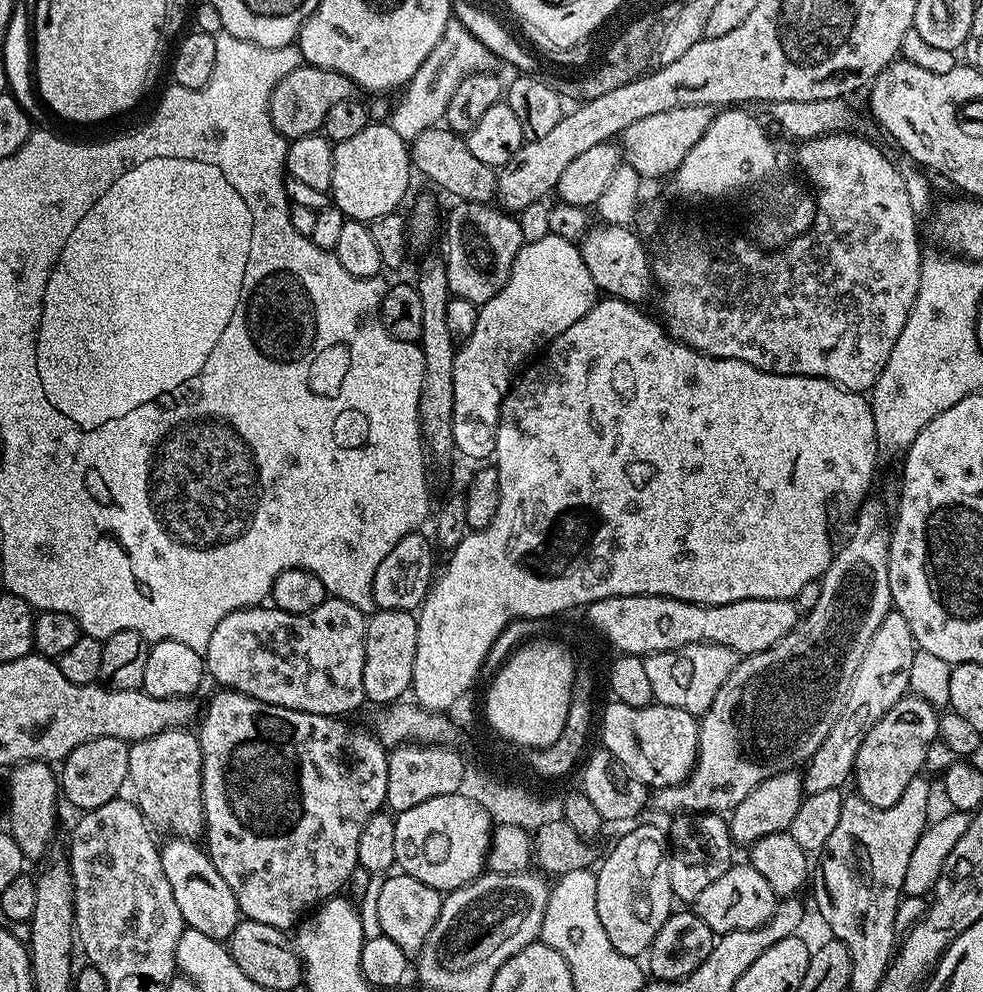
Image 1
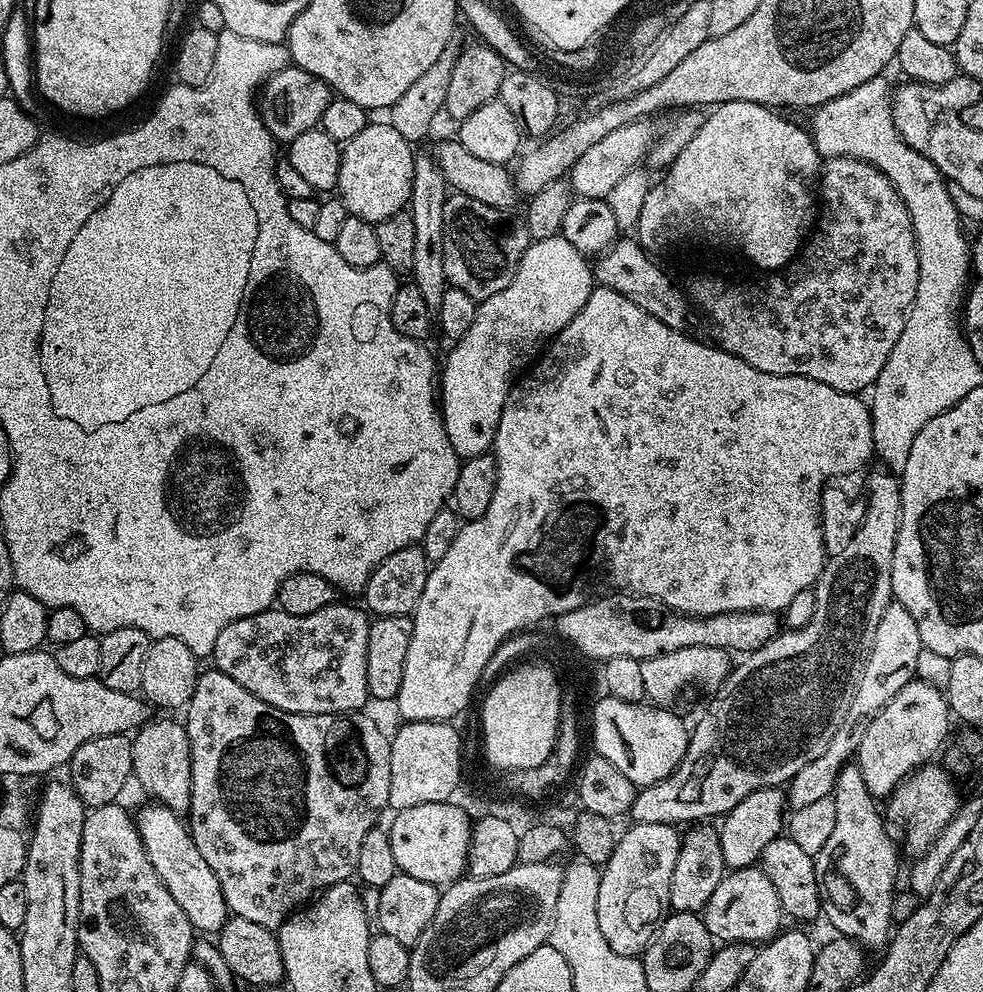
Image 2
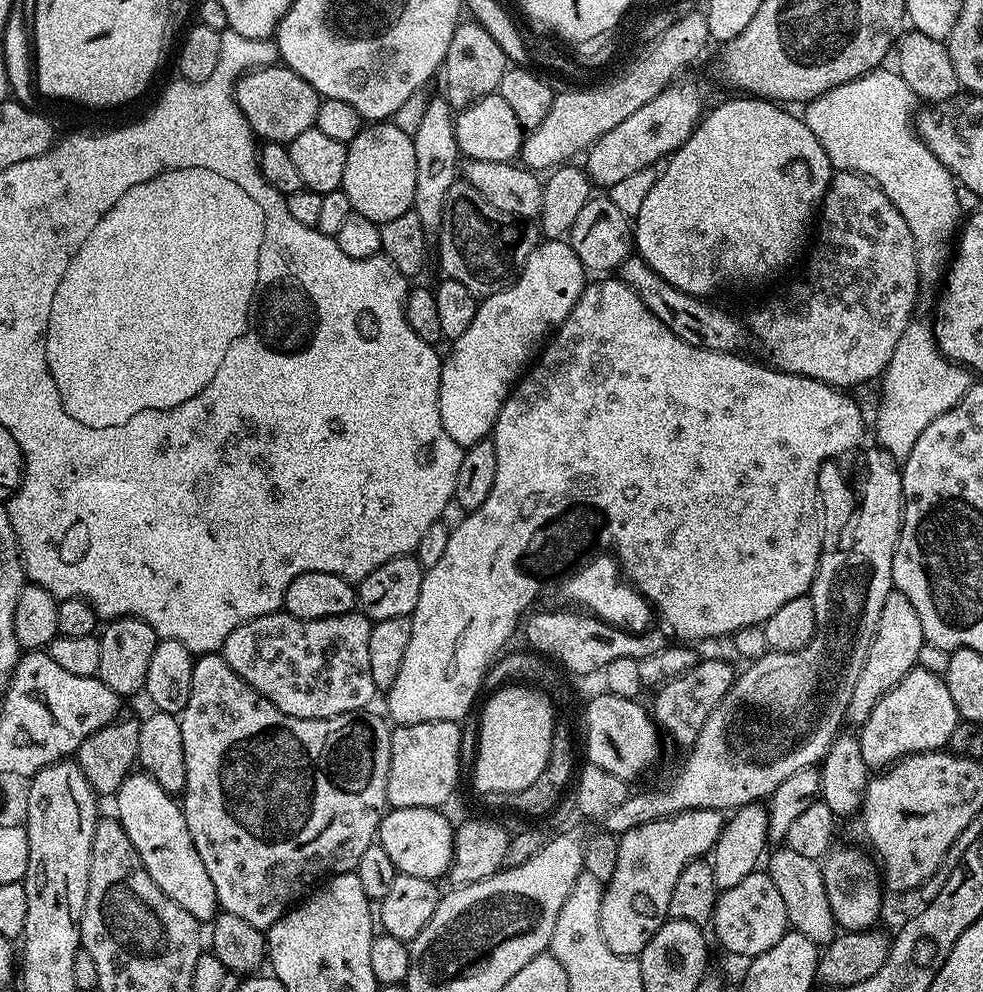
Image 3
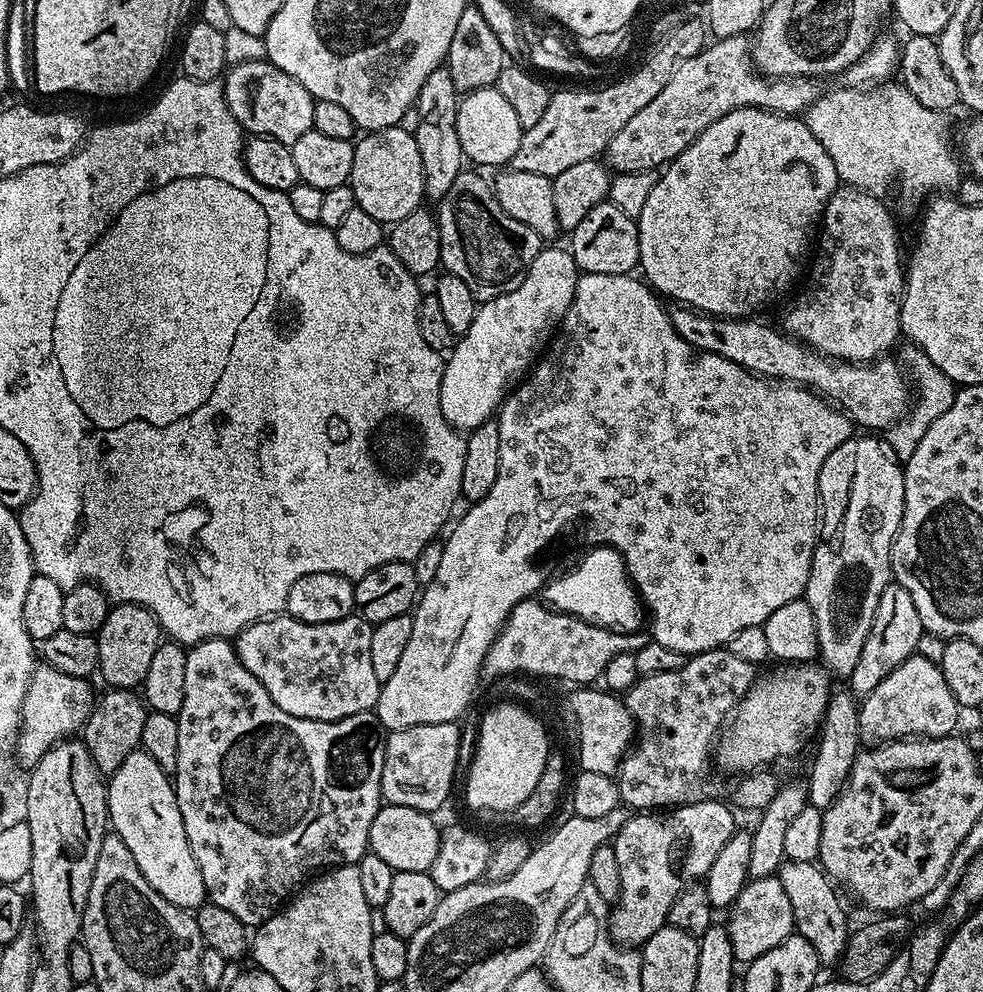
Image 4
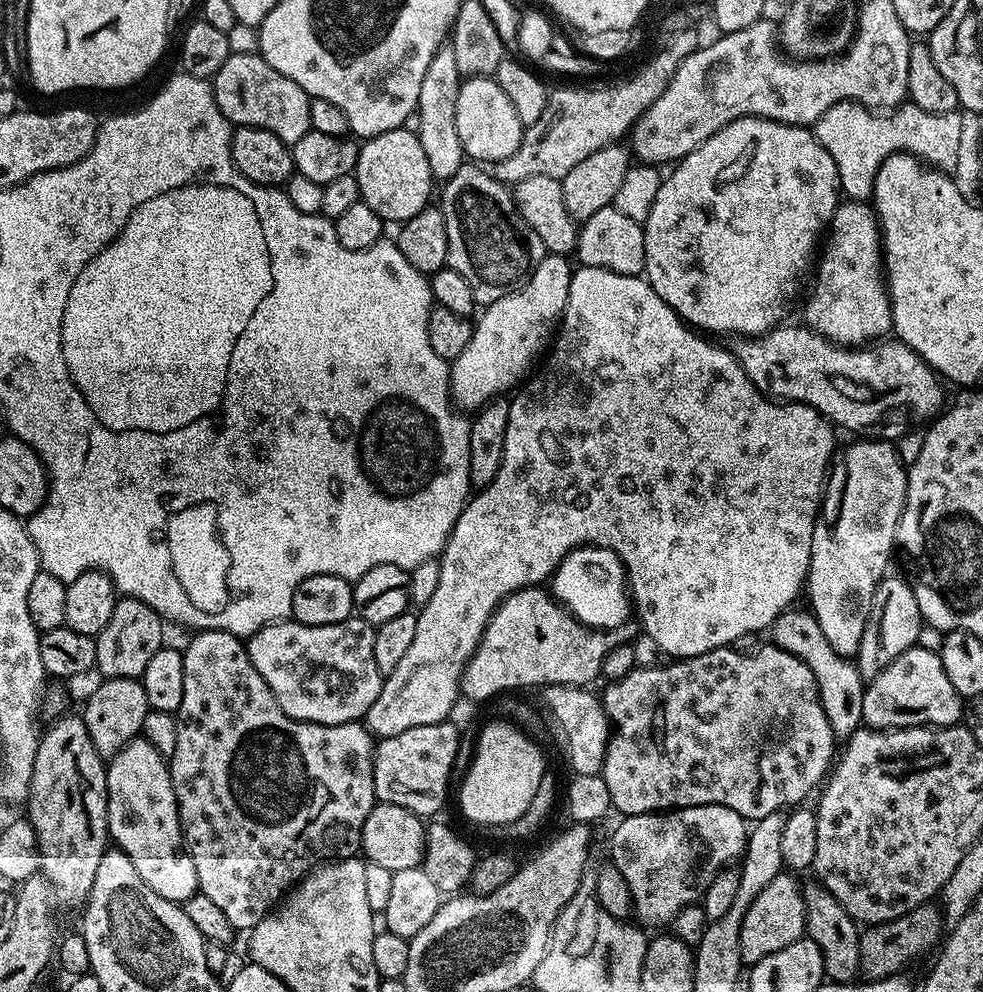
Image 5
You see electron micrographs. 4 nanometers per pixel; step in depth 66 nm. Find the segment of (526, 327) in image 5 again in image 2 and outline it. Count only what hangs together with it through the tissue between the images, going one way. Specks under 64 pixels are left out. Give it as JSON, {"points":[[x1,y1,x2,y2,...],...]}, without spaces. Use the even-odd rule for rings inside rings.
{"points":[[554,235,541,240,532,240,518,270,514,282,506,290,498,290,490,298,479,301,474,314,474,322,460,340,451,345,448,361,443,361,438,376,438,407,442,413,446,438,454,446,457,456,483,456,493,451,496,443,498,422,502,418,502,406,508,391,518,377,541,355,542,349,586,306,594,287,594,268,570,242,562,235]]}

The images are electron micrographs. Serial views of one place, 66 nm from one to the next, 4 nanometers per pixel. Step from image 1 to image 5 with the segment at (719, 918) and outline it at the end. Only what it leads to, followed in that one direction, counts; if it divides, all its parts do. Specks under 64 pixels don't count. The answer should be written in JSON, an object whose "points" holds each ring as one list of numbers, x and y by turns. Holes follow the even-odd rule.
{"points":[[787,871,780,872,774,882,766,885,766,890,754,898,754,902,744,915,740,935,740,959,745,965,757,964,766,954,782,950,795,940,801,939,806,932,808,911,804,905,804,889,801,881]]}

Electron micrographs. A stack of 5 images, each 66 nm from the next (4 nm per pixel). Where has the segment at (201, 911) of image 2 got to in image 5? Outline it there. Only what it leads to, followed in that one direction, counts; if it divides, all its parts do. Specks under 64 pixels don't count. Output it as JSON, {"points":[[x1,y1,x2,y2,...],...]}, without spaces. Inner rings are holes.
{"points":[[143,738,132,740,117,756,107,761,108,773,108,834,111,843,122,849,126,858,134,862,134,870,142,877,142,882,162,894,170,902,183,905,184,901,196,895,198,891,198,870,184,848,184,835,180,833,180,815,176,805,176,795,172,779,168,773,168,760,159,750]]}

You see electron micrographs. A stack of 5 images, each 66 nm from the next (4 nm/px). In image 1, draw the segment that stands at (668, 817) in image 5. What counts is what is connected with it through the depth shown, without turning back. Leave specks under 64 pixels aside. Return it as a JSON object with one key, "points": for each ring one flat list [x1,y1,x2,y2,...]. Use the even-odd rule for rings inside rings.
{"points":[[637,823,612,849,608,857,599,861,595,869,598,886,598,919,602,921,602,930,606,930,606,938,610,938,614,950,623,956,640,958,649,951,655,936,668,917,674,912,674,897,670,886,670,858,668,837,665,829,655,828,652,824]]}

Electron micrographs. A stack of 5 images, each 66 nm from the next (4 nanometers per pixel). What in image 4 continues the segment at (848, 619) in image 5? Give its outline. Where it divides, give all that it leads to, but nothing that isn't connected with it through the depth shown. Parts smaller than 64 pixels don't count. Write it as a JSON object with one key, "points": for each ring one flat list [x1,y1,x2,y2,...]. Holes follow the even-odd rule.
{"points":[[868,434,865,440,857,439,856,461,852,464,852,485,848,488,848,505,844,508,844,517,840,520,840,529,829,544,817,543,812,559,812,569,808,579,806,599,808,605,816,611,818,626,819,663,824,663,836,676,851,677,854,666,866,646,866,634,874,622,874,610,878,610,878,598,882,590,893,583,892,543,900,529,900,519,904,513,904,470,892,455,887,439,876,434]]}

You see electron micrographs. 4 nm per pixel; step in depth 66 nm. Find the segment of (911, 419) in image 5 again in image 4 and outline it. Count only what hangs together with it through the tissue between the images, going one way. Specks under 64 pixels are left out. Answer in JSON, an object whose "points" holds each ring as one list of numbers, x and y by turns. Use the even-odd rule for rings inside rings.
{"points":[[669,303,666,308,670,322,674,330,686,342,690,342,692,348,697,348,700,352,718,354,722,358,734,361,738,366,742,366,746,371,754,373,756,376,763,376,773,382,791,382,799,384,801,388,810,388,814,392,819,392,821,396,827,398,831,403,839,406,848,413,848,419,853,425,860,424,864,430,887,430,898,421,904,419,910,411,910,380,905,369,899,363,896,364,892,358,881,358,867,364,846,364,843,360,829,360,827,356,812,351,806,344,801,344,799,340,792,339,791,336,771,328,768,324,759,324,756,318,737,318,734,316,708,316,704,312,697,312,695,308,687,304]]}

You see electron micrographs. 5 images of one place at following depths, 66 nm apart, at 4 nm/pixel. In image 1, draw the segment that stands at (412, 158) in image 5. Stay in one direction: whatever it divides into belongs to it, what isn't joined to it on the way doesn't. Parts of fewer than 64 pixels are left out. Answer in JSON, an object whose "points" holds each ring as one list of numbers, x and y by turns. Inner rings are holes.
{"points":[[369,122,366,130,362,130,358,134,346,138,346,142,338,142,334,145,334,178,332,179,332,191,330,193,331,203,340,211,344,217,349,220,362,220,371,222,374,218,382,218,382,214,390,214,397,211,401,207,400,203,404,200,404,195,408,192,408,183,411,182,412,176,414,177,414,169,412,166,412,158,410,155,409,141,398,138,398,133,392,129,391,123,388,122]]}

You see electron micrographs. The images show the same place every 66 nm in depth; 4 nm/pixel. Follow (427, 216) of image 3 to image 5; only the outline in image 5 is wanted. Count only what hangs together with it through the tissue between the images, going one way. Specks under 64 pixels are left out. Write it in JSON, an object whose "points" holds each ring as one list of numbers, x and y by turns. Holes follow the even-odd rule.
{"points":[[445,42,430,58,430,66,422,78,422,91,418,93,416,117,416,136,422,142,422,151,430,162,433,181,449,180,466,162,462,138,458,138,458,122,454,122,454,114,458,114,458,90,462,77,451,43]]}

